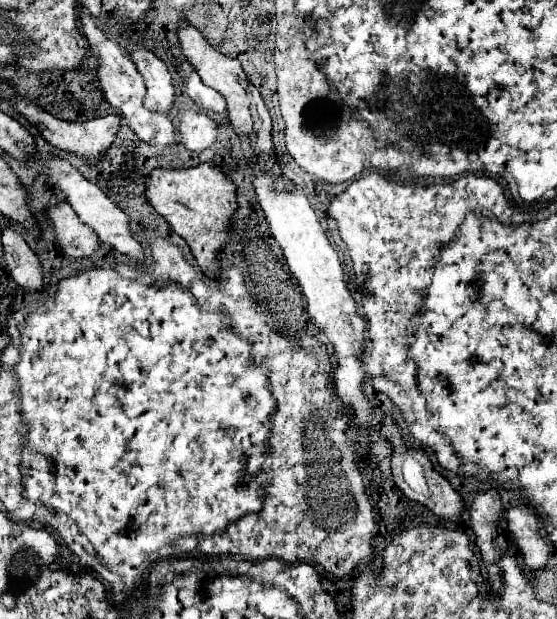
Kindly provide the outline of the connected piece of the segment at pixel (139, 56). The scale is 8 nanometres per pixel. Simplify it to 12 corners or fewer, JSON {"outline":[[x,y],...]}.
{"outline":[[137,42],[131,60],[145,78],[145,108],[167,114],[175,100],[173,78],[153,52]]}

